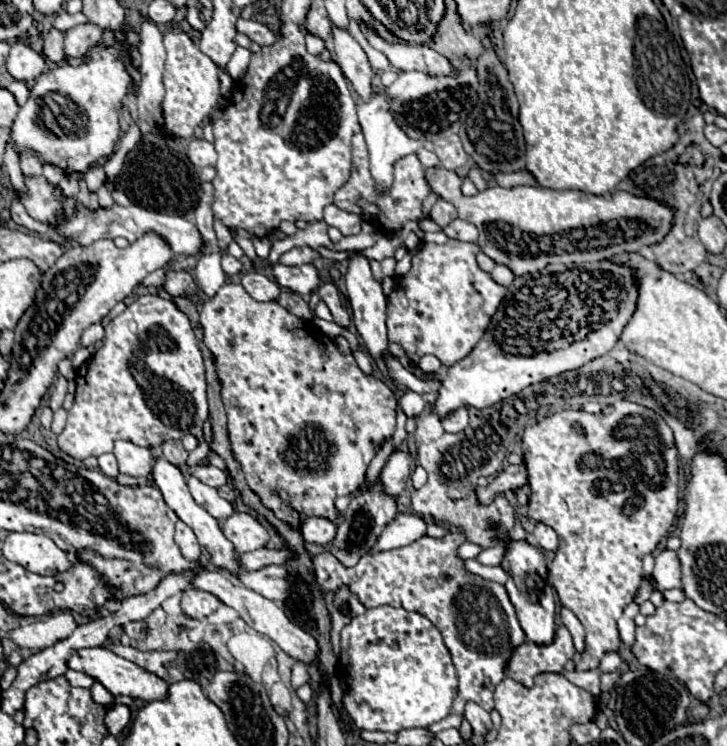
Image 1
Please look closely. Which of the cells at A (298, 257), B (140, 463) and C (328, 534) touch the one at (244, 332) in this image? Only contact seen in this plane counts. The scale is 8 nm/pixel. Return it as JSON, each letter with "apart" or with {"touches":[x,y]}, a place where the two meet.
{"A":"apart","B":"apart","C":{"touches":[319,517]}}

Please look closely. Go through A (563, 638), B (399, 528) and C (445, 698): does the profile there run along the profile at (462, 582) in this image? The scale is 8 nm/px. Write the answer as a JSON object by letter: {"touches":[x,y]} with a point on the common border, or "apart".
{"A":{"touches":[509,657]},"B":{"touches":[398,547]},"C":{"touches":[441,636]}}

